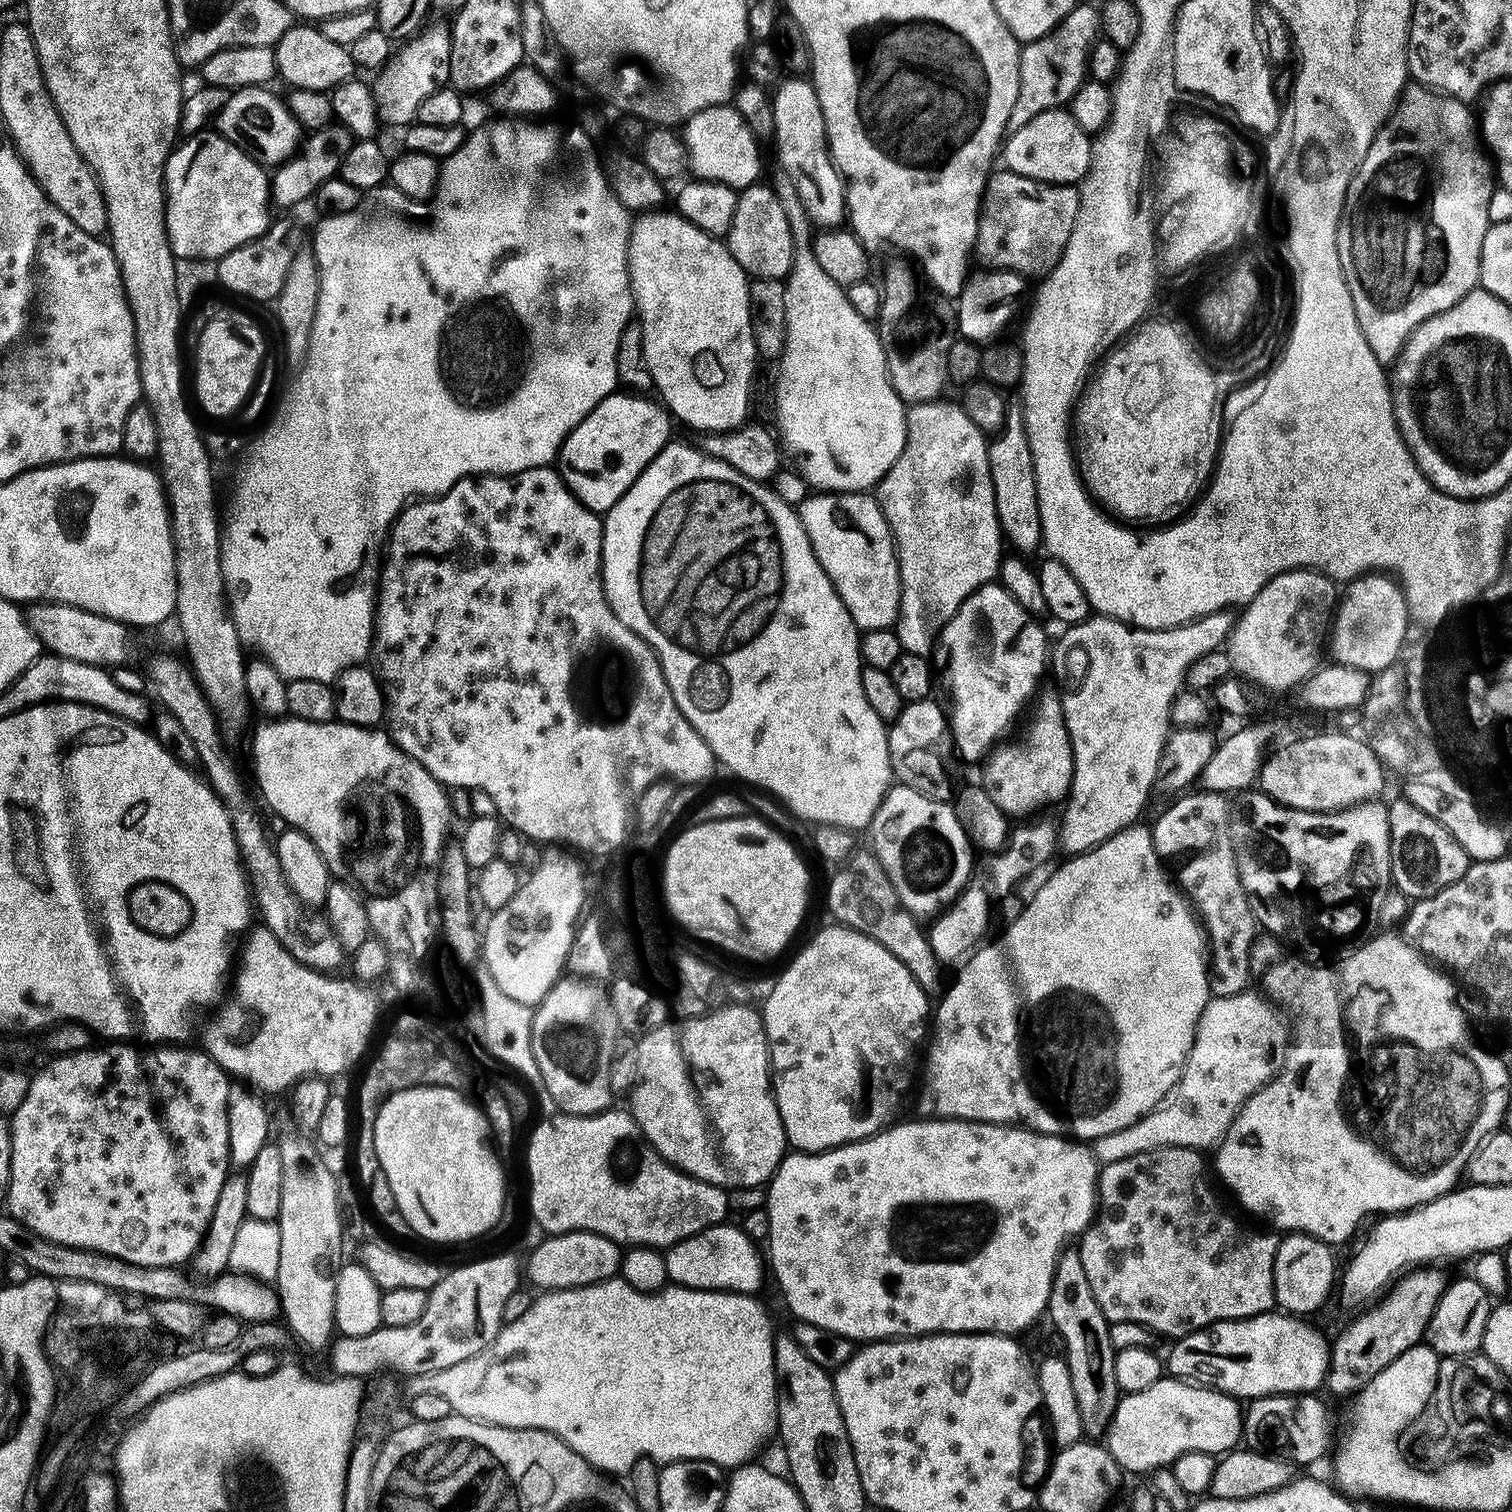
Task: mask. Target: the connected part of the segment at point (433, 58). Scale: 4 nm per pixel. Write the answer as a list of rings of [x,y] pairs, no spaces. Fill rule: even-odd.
[[[425,27],[415,38],[407,41],[404,48],[395,53],[384,65],[374,81],[379,123],[392,128],[407,129],[419,121],[422,106],[450,84],[450,54],[452,53],[452,29]]]

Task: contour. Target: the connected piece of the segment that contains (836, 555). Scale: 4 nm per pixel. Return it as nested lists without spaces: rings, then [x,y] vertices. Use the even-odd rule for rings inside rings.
[[[858,492],[812,495],[816,496],[798,504],[800,521],[854,626],[861,633],[895,629],[902,606],[902,574],[892,527],[886,522],[880,503],[875,495]]]

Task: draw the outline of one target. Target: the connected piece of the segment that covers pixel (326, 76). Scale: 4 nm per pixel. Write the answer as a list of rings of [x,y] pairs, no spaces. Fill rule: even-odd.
[[[308,24],[295,25],[274,51],[279,77],[282,80],[284,78],[295,91],[310,90],[311,93],[328,94],[353,81],[358,74],[351,51],[327,41],[317,27]]]

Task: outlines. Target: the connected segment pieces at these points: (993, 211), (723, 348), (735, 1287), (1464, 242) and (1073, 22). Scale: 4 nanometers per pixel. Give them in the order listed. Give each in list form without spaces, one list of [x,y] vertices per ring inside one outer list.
[[[1000,170],[988,182],[984,202],[980,205],[980,225],[976,234],[974,256],[988,270],[1015,272],[1025,278],[1047,278],[1060,264],[1066,246],[1074,234],[1080,209],[1080,189],[1067,184],[1043,184],[1030,178],[1022,178],[1007,170]]]
[[[657,210],[641,215],[632,226],[632,246],[630,250],[630,271],[632,274],[632,298],[634,312],[638,323],[644,331],[644,353],[646,366],[652,375],[655,391],[660,391],[659,399],[665,408],[677,421],[680,420],[688,428],[693,428],[699,434],[731,434],[747,425],[750,417],[748,411],[752,408],[752,387],[756,384],[756,331],[752,321],[752,286],[750,277],[734,262],[734,254],[730,254],[727,243],[723,239],[712,236],[706,230],[700,229],[694,222],[687,220],[679,211]]]
[[[731,1224],[708,1228],[686,1242],[678,1243],[665,1253],[669,1281],[675,1287],[697,1292],[734,1292],[737,1295],[757,1295],[764,1284],[766,1264],[757,1250],[757,1243]]]
[[[1412,82],[1404,89],[1400,103],[1388,119],[1384,129],[1376,135],[1370,146],[1370,154],[1362,162],[1362,166],[1353,176],[1348,187],[1348,197],[1344,203],[1344,219],[1340,221],[1338,234],[1338,254],[1342,258],[1342,270],[1346,274],[1346,282],[1350,286],[1350,294],[1354,298],[1354,310],[1358,314],[1358,326],[1362,326],[1362,334],[1366,334],[1366,342],[1374,350],[1374,358],[1385,366],[1395,365],[1404,353],[1409,338],[1430,318],[1438,314],[1446,314],[1458,302],[1462,302],[1471,292],[1477,291],[1480,284],[1480,267],[1482,266],[1482,246],[1486,242],[1486,234],[1490,227],[1490,198],[1498,191],[1498,176],[1494,171],[1493,161],[1485,151],[1486,144],[1482,139],[1481,125],[1478,116],[1472,113],[1467,103],[1456,100],[1453,96],[1445,96],[1421,84]]]
[[[1080,2],[1052,33],[1040,41],[1023,45],[1020,53],[1020,85],[1014,114],[1010,114],[1009,133],[1030,126],[1038,114],[1046,114],[1071,105],[1074,94],[1089,79],[1090,57],[1101,39],[1100,8]]]

